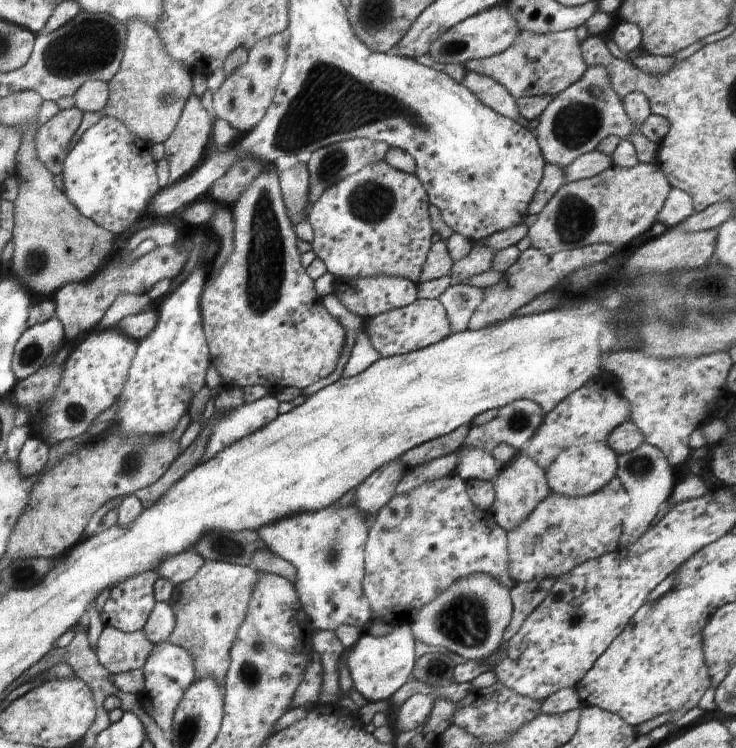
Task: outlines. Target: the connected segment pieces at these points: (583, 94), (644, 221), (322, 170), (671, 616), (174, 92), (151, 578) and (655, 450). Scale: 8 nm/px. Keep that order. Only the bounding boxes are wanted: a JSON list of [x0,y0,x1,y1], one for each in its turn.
[[535,66,670,168],[527,162,671,256],[307,137,391,205],[575,588,714,727],[105,18,193,145],[100,569,158,633],[617,443,674,545]]

